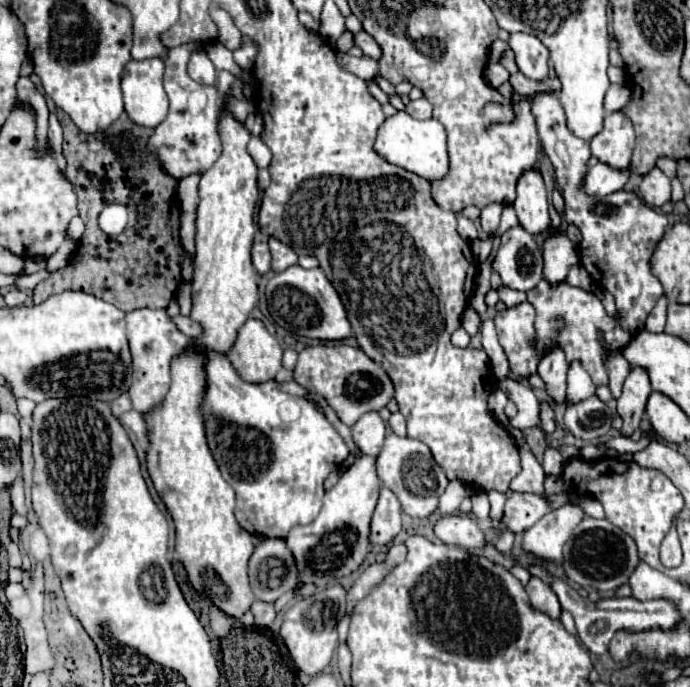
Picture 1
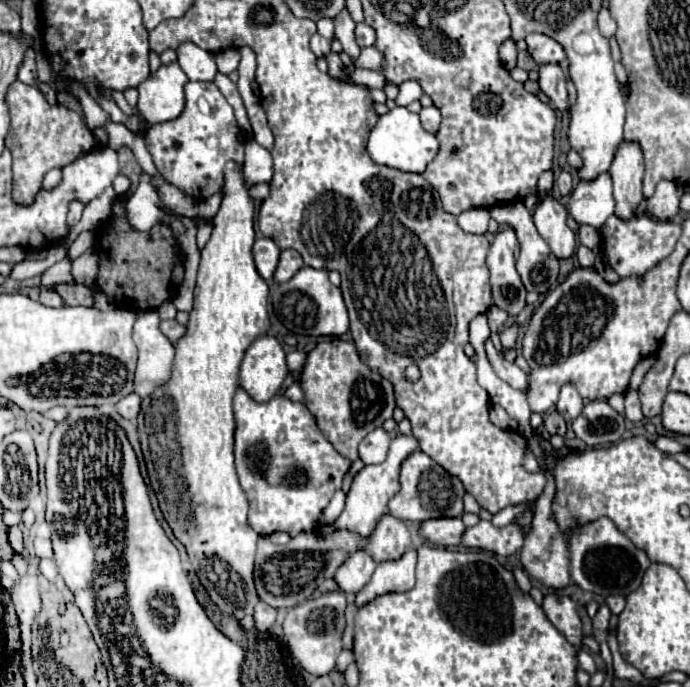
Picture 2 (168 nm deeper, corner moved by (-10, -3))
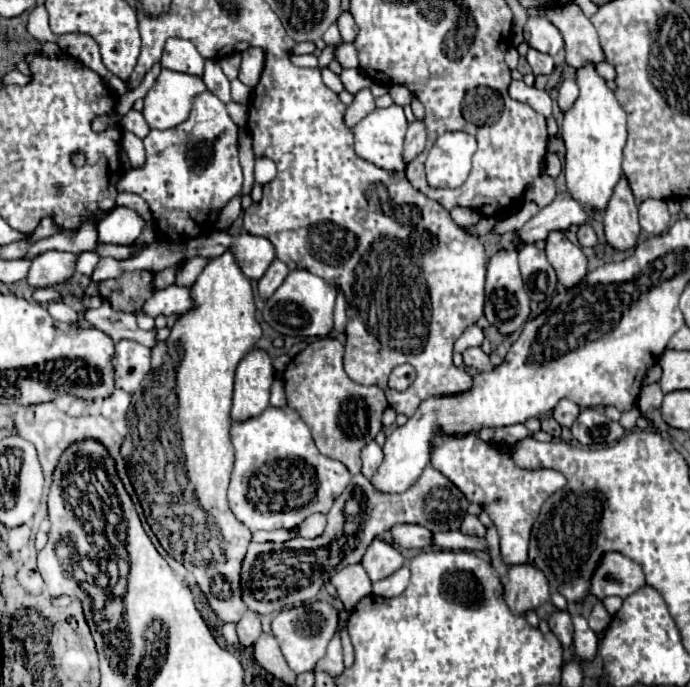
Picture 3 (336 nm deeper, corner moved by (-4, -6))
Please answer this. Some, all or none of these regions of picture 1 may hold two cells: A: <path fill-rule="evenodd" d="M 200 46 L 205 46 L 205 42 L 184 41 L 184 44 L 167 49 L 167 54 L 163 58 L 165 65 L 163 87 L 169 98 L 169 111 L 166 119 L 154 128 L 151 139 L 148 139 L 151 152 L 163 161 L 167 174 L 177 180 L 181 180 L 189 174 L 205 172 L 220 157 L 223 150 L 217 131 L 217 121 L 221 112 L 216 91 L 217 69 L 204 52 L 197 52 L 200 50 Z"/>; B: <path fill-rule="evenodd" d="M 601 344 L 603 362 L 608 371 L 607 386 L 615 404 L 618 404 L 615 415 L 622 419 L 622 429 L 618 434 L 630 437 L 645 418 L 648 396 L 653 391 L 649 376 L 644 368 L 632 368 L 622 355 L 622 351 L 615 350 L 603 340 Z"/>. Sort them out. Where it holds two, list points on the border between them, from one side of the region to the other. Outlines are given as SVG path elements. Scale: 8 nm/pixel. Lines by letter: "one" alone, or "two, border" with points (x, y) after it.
A: two, border (196, 50), (187, 61), (187, 73), (199, 83), (215, 85)
B: two, border (632, 368), (625, 377), (621, 392), (615, 401)

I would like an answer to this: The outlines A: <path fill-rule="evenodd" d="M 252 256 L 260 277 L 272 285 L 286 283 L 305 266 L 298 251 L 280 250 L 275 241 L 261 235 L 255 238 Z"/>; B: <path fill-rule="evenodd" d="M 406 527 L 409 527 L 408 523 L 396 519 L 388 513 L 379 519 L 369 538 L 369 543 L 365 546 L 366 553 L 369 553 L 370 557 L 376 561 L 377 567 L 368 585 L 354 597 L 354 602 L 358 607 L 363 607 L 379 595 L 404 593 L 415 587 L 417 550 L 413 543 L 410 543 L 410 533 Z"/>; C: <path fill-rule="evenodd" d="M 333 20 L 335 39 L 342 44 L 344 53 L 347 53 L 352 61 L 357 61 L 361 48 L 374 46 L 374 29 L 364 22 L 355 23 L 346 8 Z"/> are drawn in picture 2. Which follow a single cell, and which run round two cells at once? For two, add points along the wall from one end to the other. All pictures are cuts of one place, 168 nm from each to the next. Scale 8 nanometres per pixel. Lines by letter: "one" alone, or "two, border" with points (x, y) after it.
A: two, border (281, 250), (272, 276), (272, 282)
B: two, border (412, 546), (399, 558), (383, 560), (377, 564)
C: two, border (355, 23), (353, 36), (360, 48)

